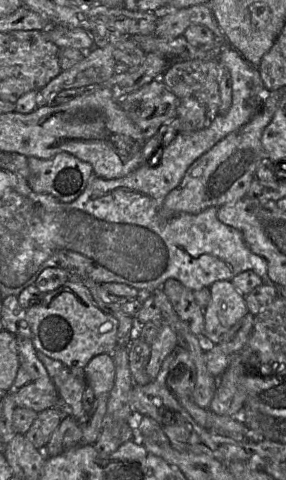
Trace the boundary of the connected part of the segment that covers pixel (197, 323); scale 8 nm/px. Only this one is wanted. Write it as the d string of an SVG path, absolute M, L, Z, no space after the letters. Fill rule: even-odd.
M168 279L163 288L178 317L186 323L190 331L204 336L204 309L196 302L194 291L183 286L178 280Z

